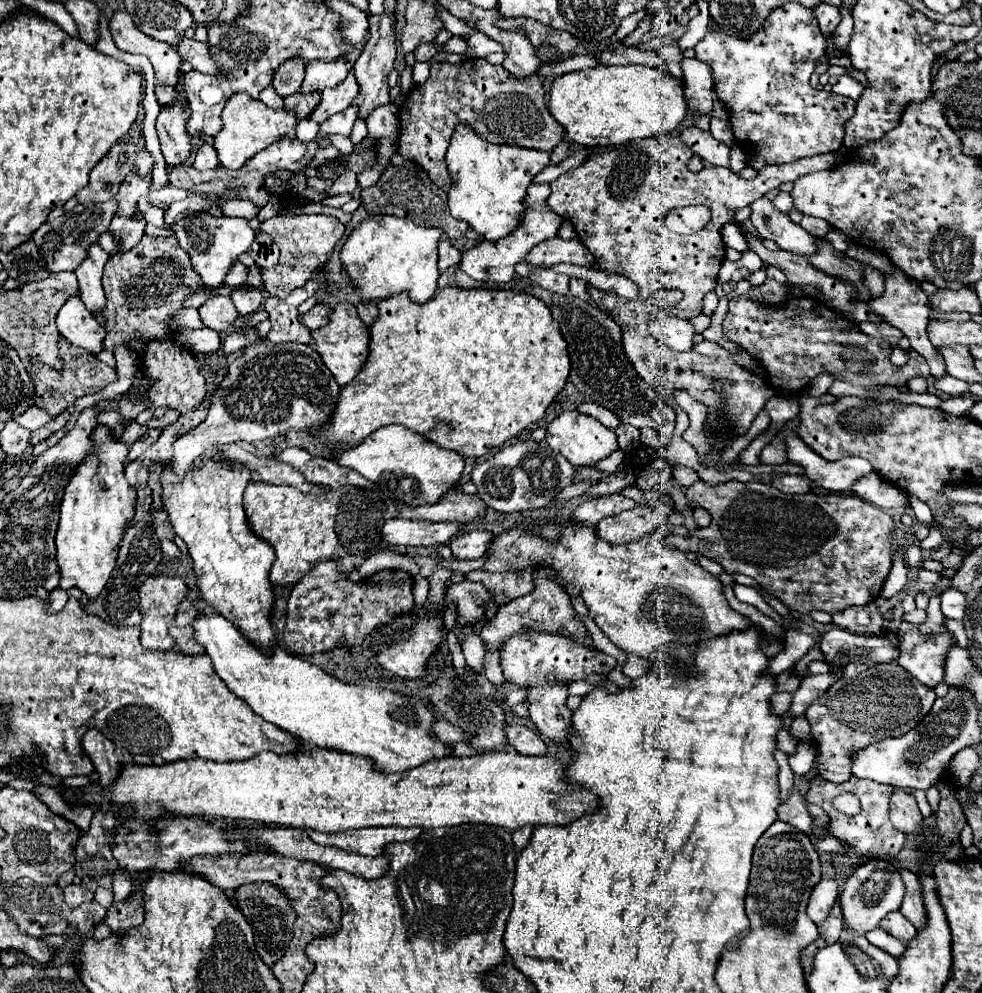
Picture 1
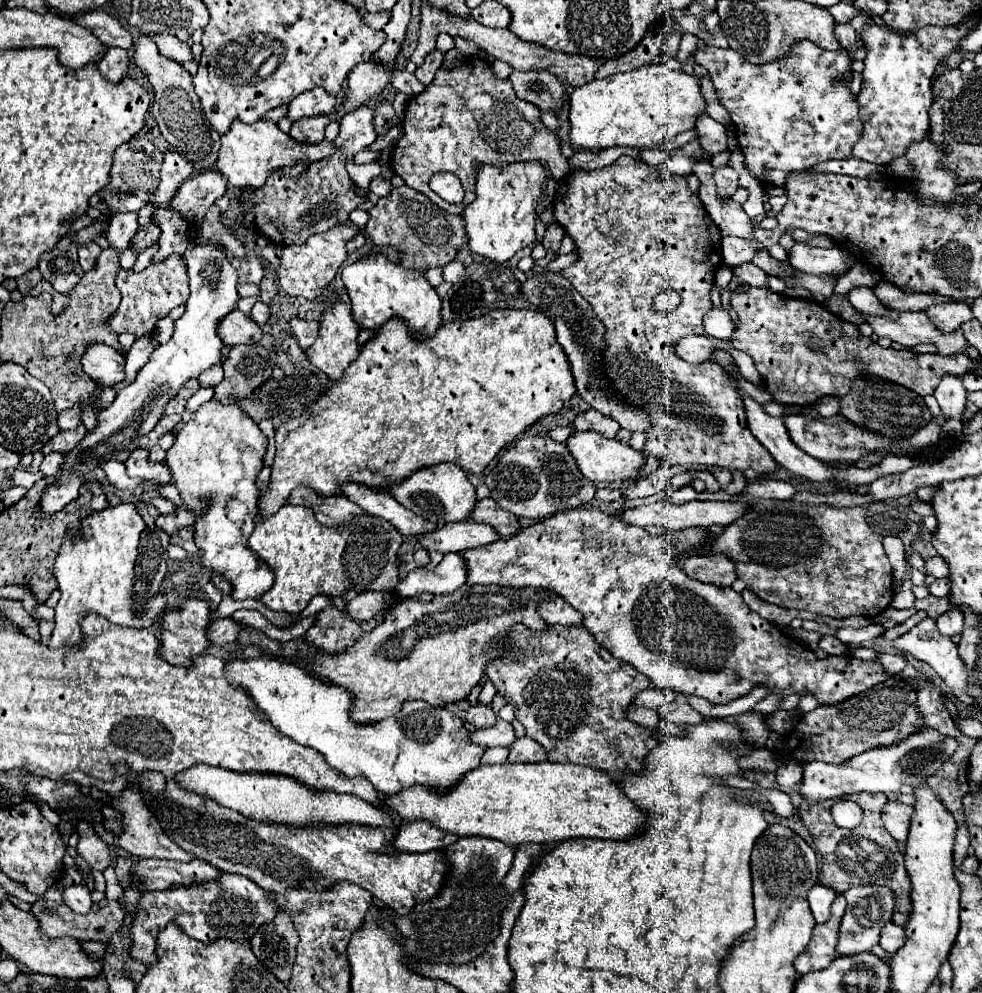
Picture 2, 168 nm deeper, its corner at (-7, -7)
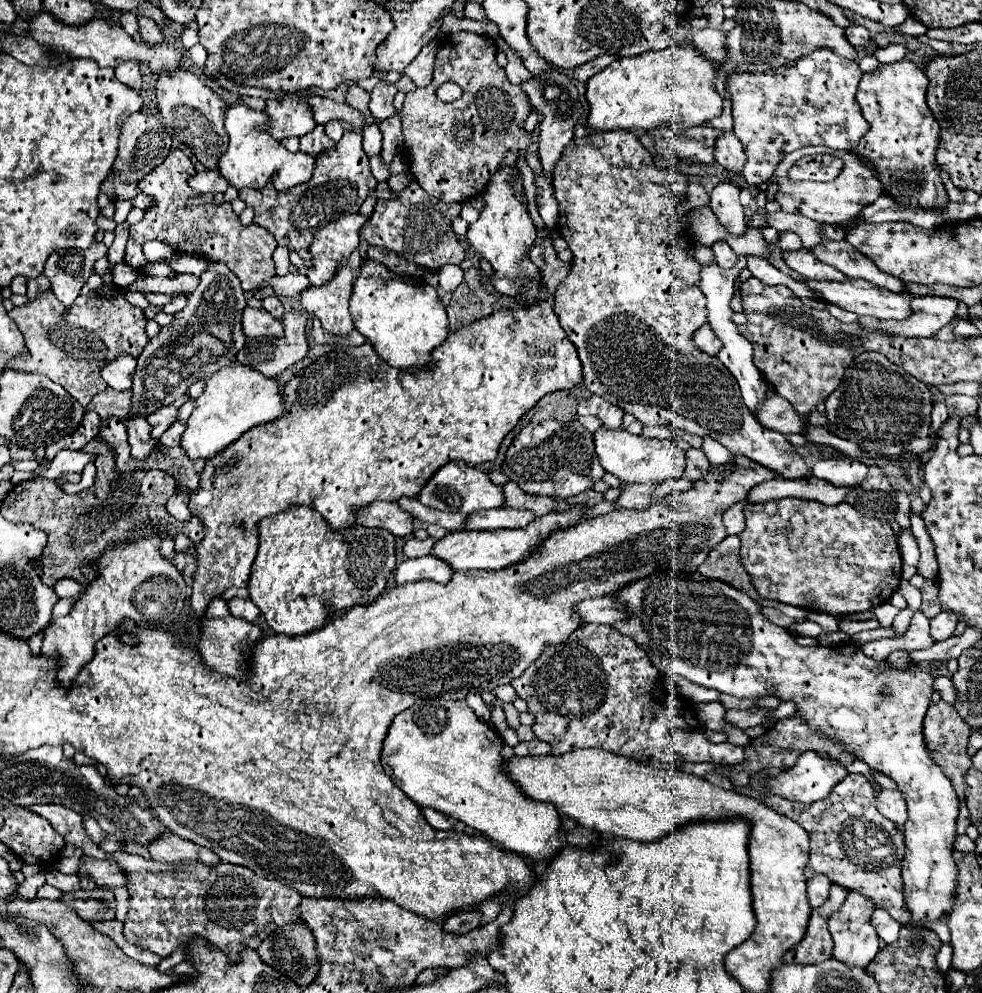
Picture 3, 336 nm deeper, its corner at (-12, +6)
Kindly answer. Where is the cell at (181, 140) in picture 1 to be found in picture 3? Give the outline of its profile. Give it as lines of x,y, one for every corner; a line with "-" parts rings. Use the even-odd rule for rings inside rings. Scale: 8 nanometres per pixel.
172,149
168,157
152,173
148,173
144,181
140,181
140,191
152,195
156,199
156,205
152,209
146,209
144,219
140,223
130,225
130,239
126,245
124,261
130,267
142,271
142,267
148,263
142,253
142,245
150,239
166,239
172,247
176,247
182,253
194,253
206,259
228,263
228,267
240,277
244,291
258,289
266,279
276,275
272,261
276,239
272,237
272,233
268,233
268,229
256,223
242,225
240,217
232,209
232,203
228,201
224,201
222,205
210,201
206,205
188,207
186,205
188,199
202,195
188,185
188,177
192,177
194,173
196,169
190,157
180,149

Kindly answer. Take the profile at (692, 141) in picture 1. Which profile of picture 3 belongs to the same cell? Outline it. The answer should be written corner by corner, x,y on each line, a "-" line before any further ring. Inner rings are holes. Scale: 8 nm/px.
724,179
714,185
710,193
710,209
718,215
718,219
728,227
732,235
742,235
746,225
744,207
738,201
738,193
740,187
730,179

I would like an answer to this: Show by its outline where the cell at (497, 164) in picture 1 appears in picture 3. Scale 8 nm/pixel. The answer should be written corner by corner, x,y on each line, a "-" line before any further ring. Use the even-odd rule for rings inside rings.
514,161
512,165
500,167
492,175
486,191
482,193
486,205
480,211
480,217
474,223
470,223
470,227
466,231
466,239
494,267
494,271
496,271
496,277
492,279
494,289
502,295
508,295
514,299
524,299
524,301
520,301
522,305
532,305
538,301
540,273
538,273
538,267
528,259
526,249
536,241
538,231
530,219
528,207
516,197
514,185
510,181
518,173
520,173
518,161

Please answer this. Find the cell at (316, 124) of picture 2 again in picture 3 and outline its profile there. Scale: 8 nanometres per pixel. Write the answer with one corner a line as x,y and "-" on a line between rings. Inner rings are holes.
316,125
310,133
300,137
300,151
306,151
306,153
320,155
324,149
330,149
330,147
334,147
334,141
326,135
322,125

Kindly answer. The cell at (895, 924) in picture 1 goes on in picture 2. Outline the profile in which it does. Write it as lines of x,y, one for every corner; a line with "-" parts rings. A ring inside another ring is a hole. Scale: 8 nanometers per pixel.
885,924
881,928
881,940
879,946
883,950
887,950
887,954
895,954
895,950
899,950
899,946
903,946
903,928
897,924

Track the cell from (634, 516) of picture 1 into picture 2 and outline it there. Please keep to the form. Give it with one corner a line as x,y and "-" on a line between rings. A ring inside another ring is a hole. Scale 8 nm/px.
687,484
687,486
679,488
677,492
673,492
673,496
671,496
668,500
669,502
675,502
675,504
683,504
683,502
695,500
695,496
697,496
697,492
693,490
693,486
691,486
691,484

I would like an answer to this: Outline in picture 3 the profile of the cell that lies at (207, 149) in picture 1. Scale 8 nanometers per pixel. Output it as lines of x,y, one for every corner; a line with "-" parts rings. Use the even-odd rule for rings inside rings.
206,169
202,173
192,175
188,185
200,193
218,193
218,191
226,191
228,181
224,181
224,177
220,177
218,169

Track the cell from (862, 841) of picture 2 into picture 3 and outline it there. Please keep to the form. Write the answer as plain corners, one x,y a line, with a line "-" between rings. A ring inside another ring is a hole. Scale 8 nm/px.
848,775
840,781
826,799
816,803
798,803
772,793
762,791
758,799
774,811
800,823
810,835
810,861
804,875
826,875
832,883
850,891
860,891
874,903
886,909
896,921
906,925
910,913
906,911
902,897
900,867
904,861
904,837
902,831
882,817
876,809
876,787
866,775

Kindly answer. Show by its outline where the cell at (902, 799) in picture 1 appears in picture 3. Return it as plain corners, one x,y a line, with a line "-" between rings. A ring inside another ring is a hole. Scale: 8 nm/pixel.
882,789
880,793
878,793
878,811
886,817
886,819
890,819
890,821
894,821
898,827
902,827
904,825
904,821
906,821
906,801
904,801
904,795
896,789
896,791
890,791
890,789

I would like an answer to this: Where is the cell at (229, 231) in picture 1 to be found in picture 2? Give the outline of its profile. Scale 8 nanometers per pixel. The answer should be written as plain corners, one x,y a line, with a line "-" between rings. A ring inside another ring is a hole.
191,242
183,254
189,264
189,300
185,304
185,314
175,322
175,332
167,344
153,350
149,362
137,372
137,378
117,392
115,402
99,412
99,424
89,432
83,442
71,454
65,454
63,472
57,476
55,486
47,486
43,494
43,514
55,514
73,502
83,484
85,472
93,472
105,460
125,462
127,456
139,446
139,438
145,436
161,420
163,410
175,394
203,370
219,364
223,354
223,340
217,336
219,322
237,306
237,274
235,268
223,258
223,246
213,242

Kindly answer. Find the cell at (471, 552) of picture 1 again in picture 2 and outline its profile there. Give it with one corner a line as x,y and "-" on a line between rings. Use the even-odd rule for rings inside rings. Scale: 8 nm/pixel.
451,552
445,554
445,558
433,570
425,570
425,568
411,570
403,580
399,580
399,584
395,586
395,594
399,598
411,598
423,592
437,596
437,594
455,592
455,588
463,586
465,580
467,574
465,574
463,558
461,554

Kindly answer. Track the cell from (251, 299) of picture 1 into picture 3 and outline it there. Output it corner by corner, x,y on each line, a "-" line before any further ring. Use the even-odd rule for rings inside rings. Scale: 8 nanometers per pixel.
276,295
262,299
262,307
264,307
264,309
270,313
270,315
274,315
276,319
282,319
282,315
284,315
284,307
282,307
282,301
280,301

